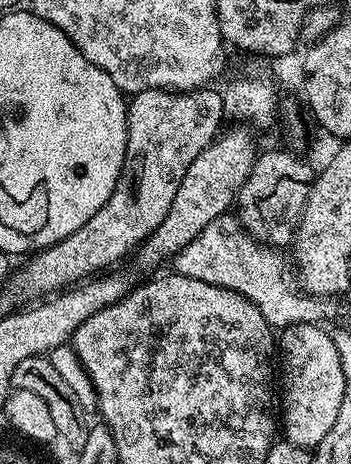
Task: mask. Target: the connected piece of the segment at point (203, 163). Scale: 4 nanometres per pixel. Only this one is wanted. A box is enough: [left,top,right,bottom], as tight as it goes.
[139,124,259,266]

